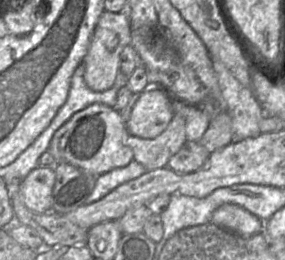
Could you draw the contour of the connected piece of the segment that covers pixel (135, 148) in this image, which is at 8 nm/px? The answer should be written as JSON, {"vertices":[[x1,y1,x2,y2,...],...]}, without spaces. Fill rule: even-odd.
{"vertices":[[133,93,120,113,124,124,124,141,132,149,134,160,148,171,166,166,169,159,187,142,186,121,182,115,175,113,165,131,156,138,142,139,131,135,126,125,141,93]]}

